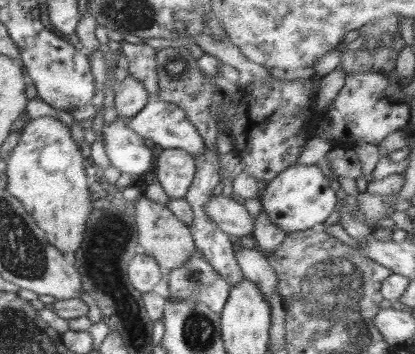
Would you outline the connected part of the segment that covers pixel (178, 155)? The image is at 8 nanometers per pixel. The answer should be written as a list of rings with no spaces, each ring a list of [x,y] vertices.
[[[165,149],[155,166],[156,179],[167,196],[184,197],[196,174],[193,157],[182,149]]]

